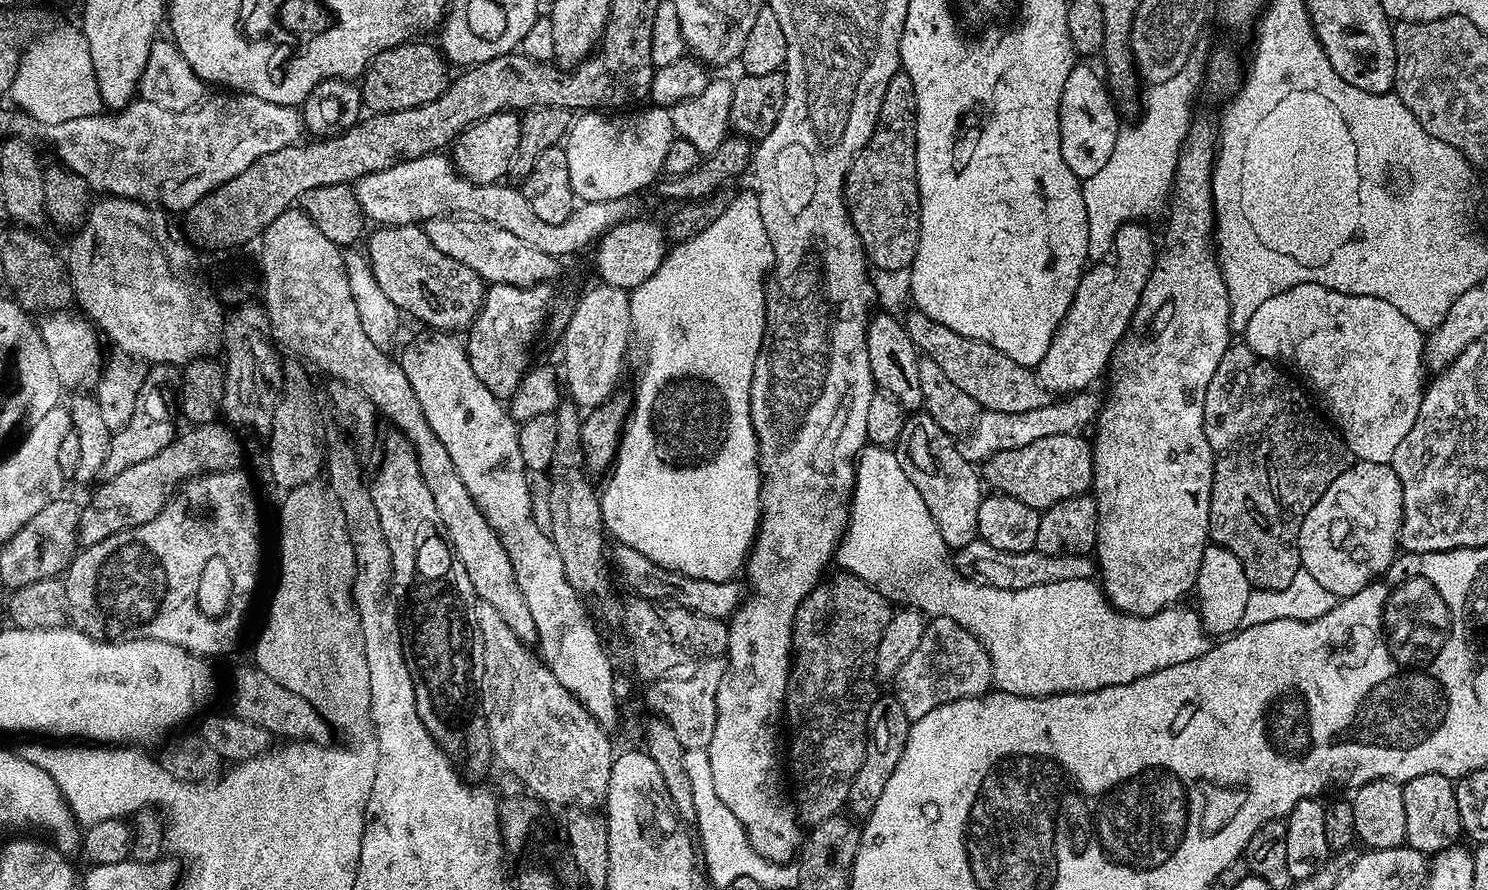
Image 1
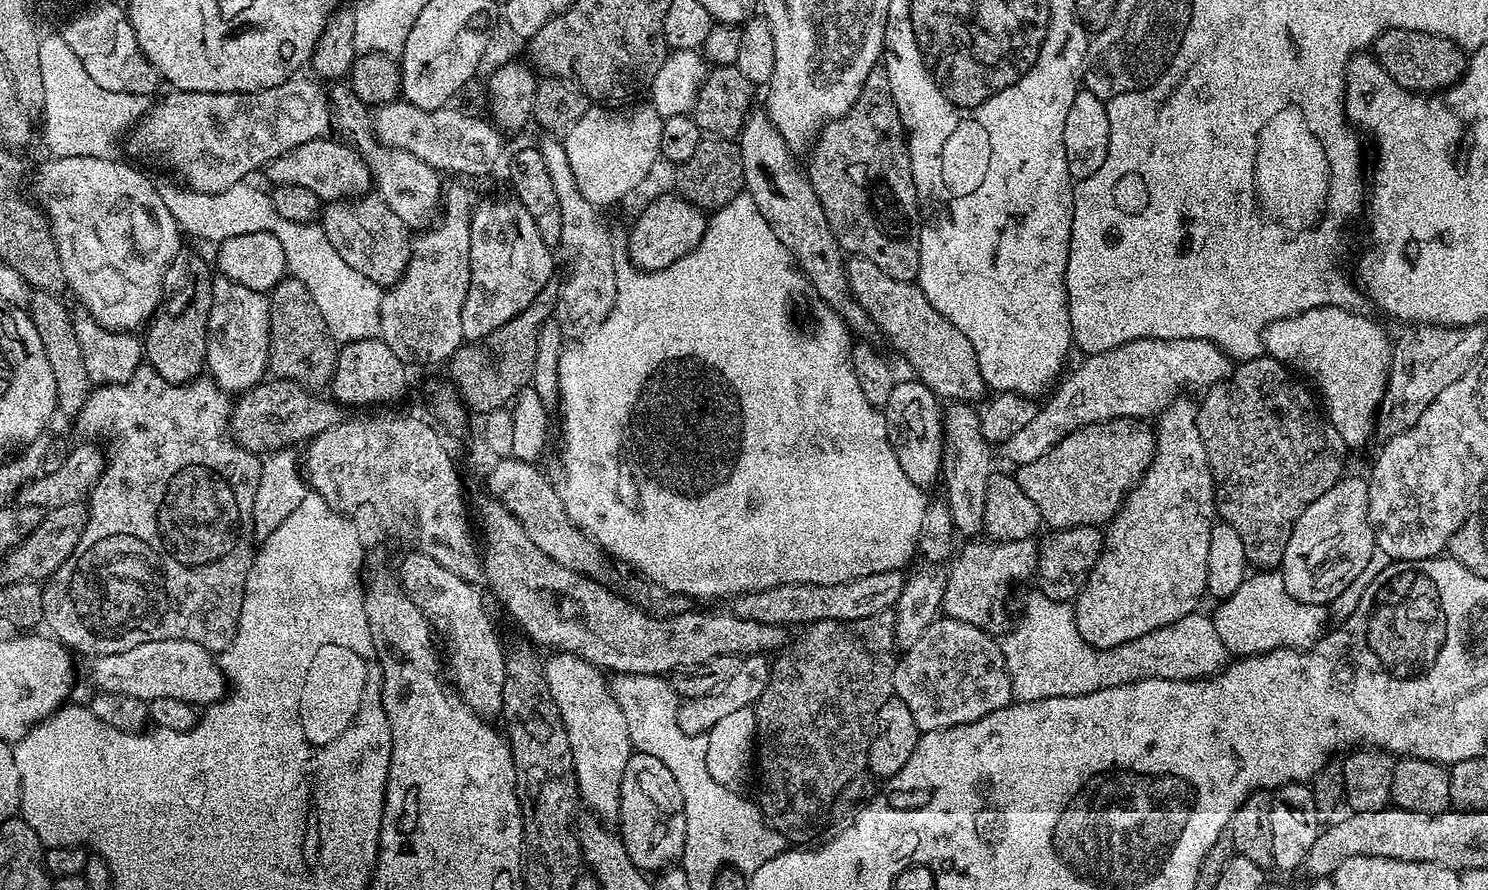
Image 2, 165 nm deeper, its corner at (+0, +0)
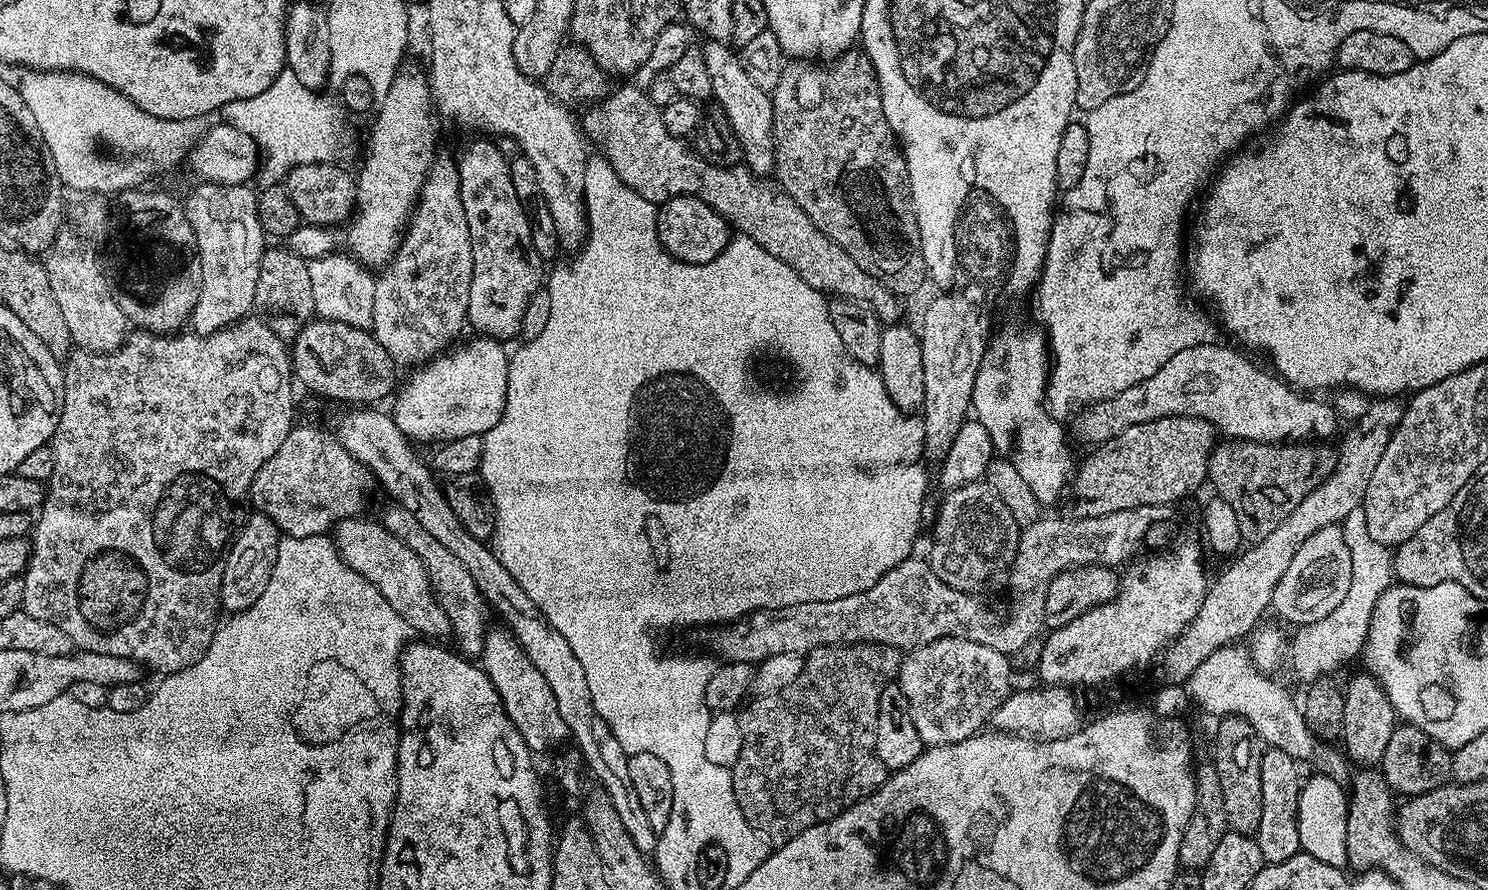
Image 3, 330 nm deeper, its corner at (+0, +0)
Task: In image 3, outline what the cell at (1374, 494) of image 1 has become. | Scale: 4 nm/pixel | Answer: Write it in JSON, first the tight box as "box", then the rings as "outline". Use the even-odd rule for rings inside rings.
{"box":[1271,524,1350,626],"outline":[[[1331,524],[1318,530],[1318,534],[1310,534],[1310,538],[1298,546],[1294,558],[1290,558],[1290,566],[1286,566],[1286,574],[1282,574],[1274,590],[1271,611],[1289,620],[1293,626],[1318,622],[1337,609],[1339,602],[1346,597],[1350,578],[1350,552],[1346,548],[1343,530],[1340,524]]]}

